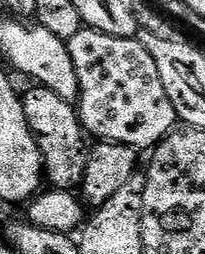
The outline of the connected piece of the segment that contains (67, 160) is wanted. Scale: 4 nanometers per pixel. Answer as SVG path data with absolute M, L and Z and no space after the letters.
M34 85L31 88L30 92L22 95L22 104L28 117L28 125L42 154L45 182L55 191L74 191L81 188L88 154L88 136L82 130L77 106L64 101L47 87Z

